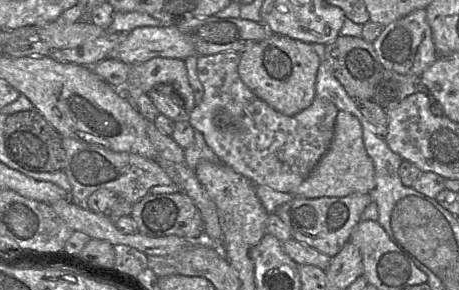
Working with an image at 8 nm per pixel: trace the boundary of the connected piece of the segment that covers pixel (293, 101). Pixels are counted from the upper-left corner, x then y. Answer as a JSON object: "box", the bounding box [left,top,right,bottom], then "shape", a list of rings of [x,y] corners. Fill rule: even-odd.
{"box":[238,34,321,116],"shape":[[[272,34],[240,53],[238,73],[246,86],[275,111],[293,116],[308,108],[316,97],[316,76],[321,60],[308,43]]]}

